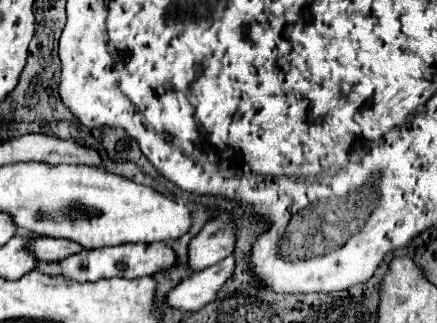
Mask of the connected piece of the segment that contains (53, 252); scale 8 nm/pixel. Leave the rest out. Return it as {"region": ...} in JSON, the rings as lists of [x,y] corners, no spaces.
{"region":[[[34,237],[30,239],[30,251],[36,255],[38,261],[56,263],[68,255],[76,255],[76,251],[82,251],[84,247],[78,243],[72,243],[70,239],[54,239],[54,237]]]}

